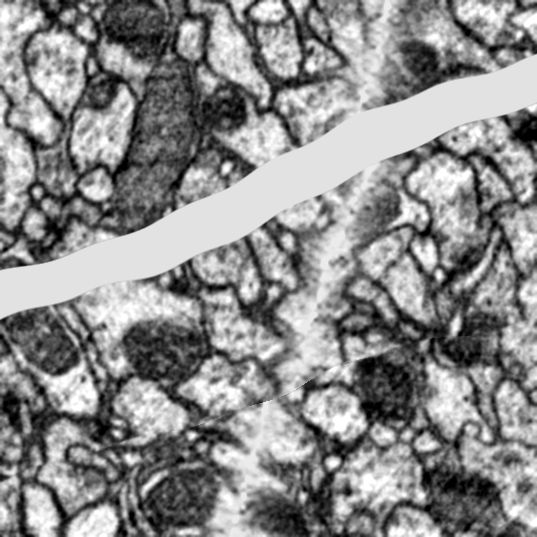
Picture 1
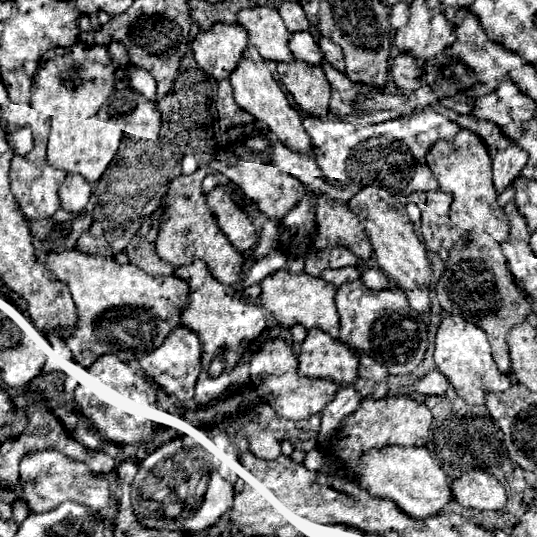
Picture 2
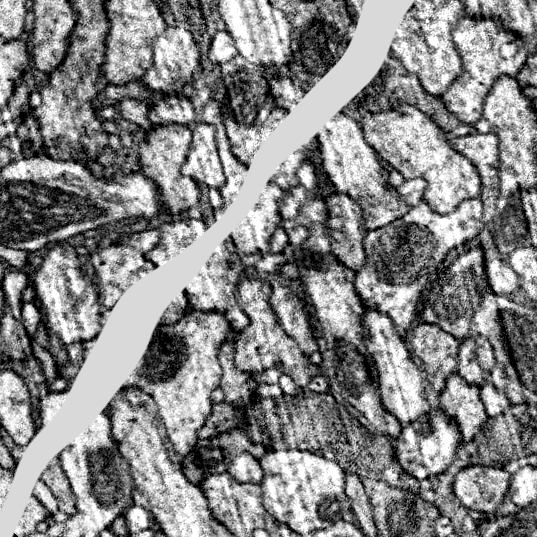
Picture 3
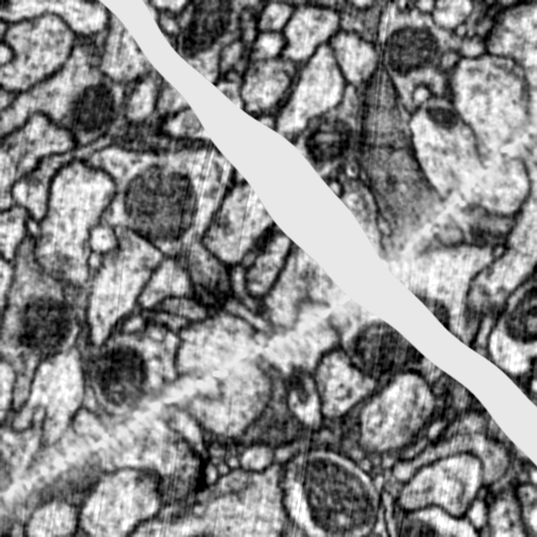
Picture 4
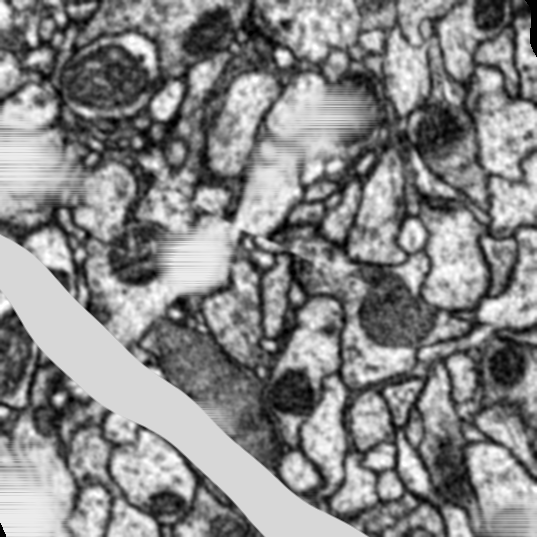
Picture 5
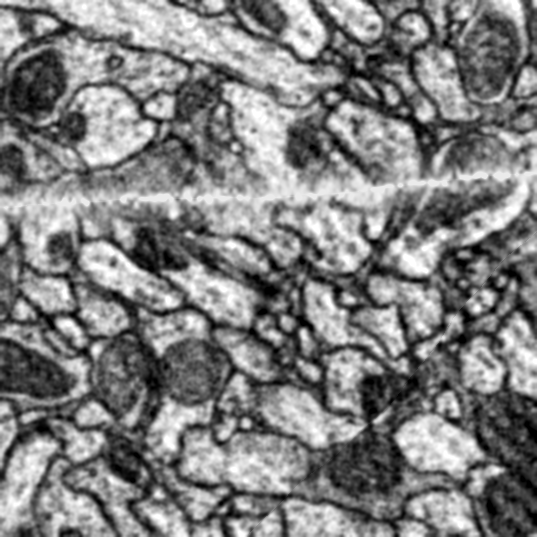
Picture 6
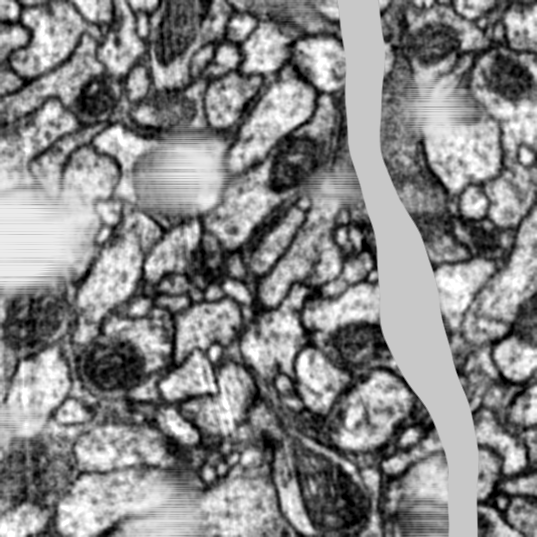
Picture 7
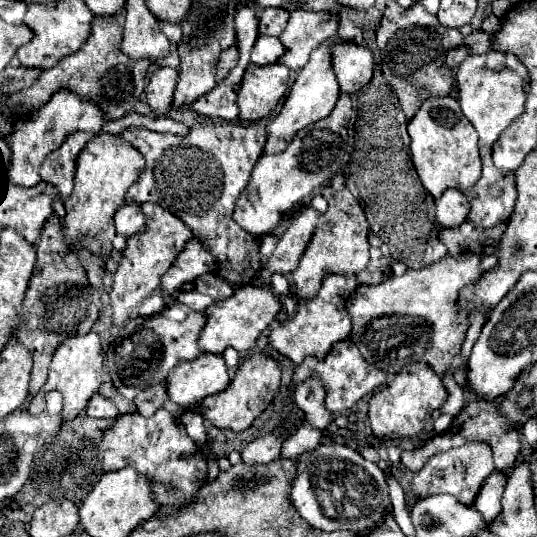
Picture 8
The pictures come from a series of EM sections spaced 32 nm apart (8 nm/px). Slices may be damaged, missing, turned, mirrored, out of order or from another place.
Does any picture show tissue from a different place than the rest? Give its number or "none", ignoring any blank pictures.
none

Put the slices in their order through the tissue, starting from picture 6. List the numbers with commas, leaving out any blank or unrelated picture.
6, 3, 7, 2, 4, 8, 5, 1

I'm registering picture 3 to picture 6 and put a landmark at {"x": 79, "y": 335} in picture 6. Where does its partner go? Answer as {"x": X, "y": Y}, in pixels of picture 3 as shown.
{"x": 465, "y": 348}

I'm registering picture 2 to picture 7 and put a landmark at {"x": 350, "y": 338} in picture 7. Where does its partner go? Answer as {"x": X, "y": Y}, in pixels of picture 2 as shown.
{"x": 137, "y": 321}

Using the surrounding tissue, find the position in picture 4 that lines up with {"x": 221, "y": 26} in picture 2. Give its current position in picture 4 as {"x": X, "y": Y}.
{"x": 351, "y": 32}

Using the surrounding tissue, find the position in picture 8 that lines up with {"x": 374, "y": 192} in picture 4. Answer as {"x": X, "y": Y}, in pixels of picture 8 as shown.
{"x": 363, "y": 204}

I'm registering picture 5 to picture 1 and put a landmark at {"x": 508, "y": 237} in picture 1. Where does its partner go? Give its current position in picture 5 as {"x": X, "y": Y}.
{"x": 493, "y": 209}

